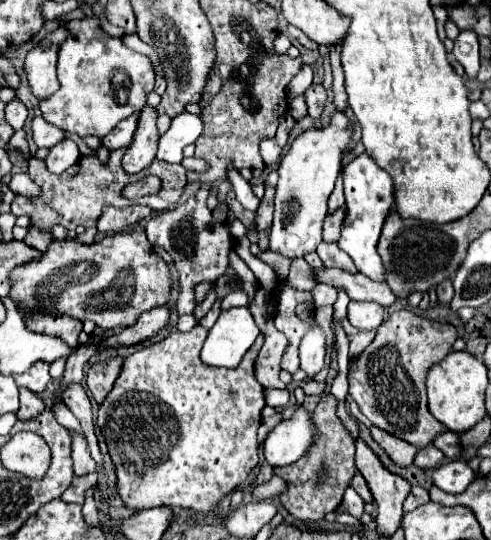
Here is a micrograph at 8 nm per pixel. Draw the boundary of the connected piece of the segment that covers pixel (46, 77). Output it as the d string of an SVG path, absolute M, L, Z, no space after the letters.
M38 44L28 52L24 70L36 98L46 98L52 92L56 92L58 88L56 62L58 62L58 44L52 46Z

